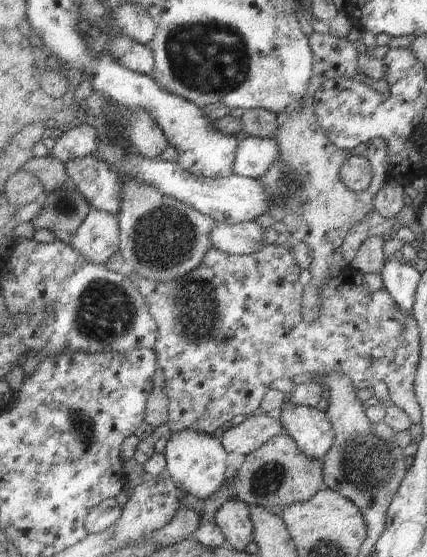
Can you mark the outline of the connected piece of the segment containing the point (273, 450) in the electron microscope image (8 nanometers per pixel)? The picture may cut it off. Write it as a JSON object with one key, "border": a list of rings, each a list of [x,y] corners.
{"border":[[[290,434],[271,438],[258,450],[247,454],[238,469],[235,483],[227,483],[210,499],[202,503],[201,524],[215,520],[216,513],[229,500],[242,500],[249,505],[264,508],[289,507],[291,504],[305,503],[312,500],[321,490],[326,490],[323,476],[323,464],[318,459],[308,456],[299,448],[297,441]]]}

